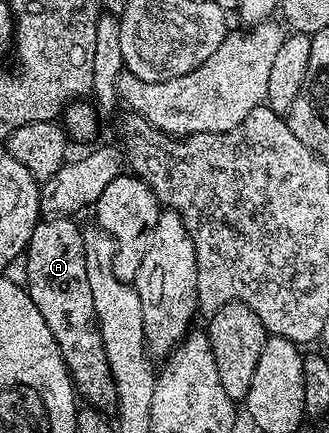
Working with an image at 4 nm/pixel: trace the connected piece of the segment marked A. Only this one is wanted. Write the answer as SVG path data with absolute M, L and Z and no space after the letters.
M52 215L50 218L40 219L39 225L27 243L26 258L29 266L29 278L26 289L33 298L33 306L41 310L41 318L45 318L45 326L53 330L53 338L63 355L63 361L71 374L75 391L83 396L88 405L100 410L114 409L116 407L116 390L113 374L109 370L109 358L105 354L103 339L99 333L99 323L95 321L95 307L93 294L89 294L89 274L85 274L85 242L83 241L83 228L75 225L74 219L67 216Z

